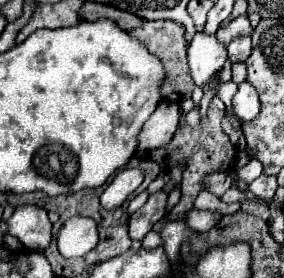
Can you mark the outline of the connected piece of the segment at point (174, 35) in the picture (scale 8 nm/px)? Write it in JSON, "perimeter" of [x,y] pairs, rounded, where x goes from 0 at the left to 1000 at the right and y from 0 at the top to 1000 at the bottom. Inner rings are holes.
{"perimeter":[[[549,72],[549,79],[514,79],[493,101],[465,101],[465,108],[451,108],[451,122],[465,137],[493,144],[521,173],[521,187],[535,187],[577,230],[585,273],[577,273],[577,302],[563,302],[563,345],[577,360],[592,360],[592,367],[641,367],[641,360],[669,353],[683,295],[669,281],[669,245],[662,245],[662,223],[655,223],[662,151],[655,151],[655,108],[648,108],[648,94],[627,86],[627,79]]]}

